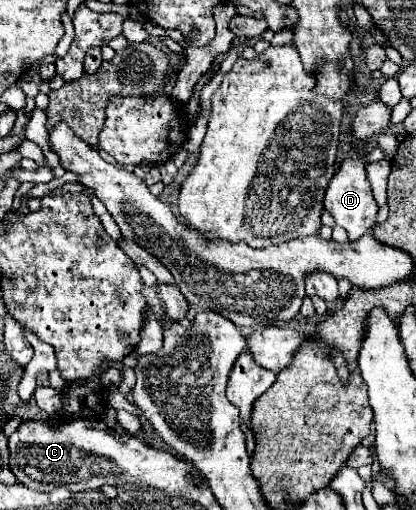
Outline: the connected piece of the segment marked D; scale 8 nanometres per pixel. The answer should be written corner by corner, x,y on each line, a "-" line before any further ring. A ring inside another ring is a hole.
345,160
339,168
339,172
333,176
333,180
329,182
329,188
325,192
325,210
329,210
335,218
335,222
347,230
349,240
357,240
361,238
365,232
369,232
375,226
375,218
377,218
377,202
371,194
371,186
369,180
365,176
365,164
363,160

